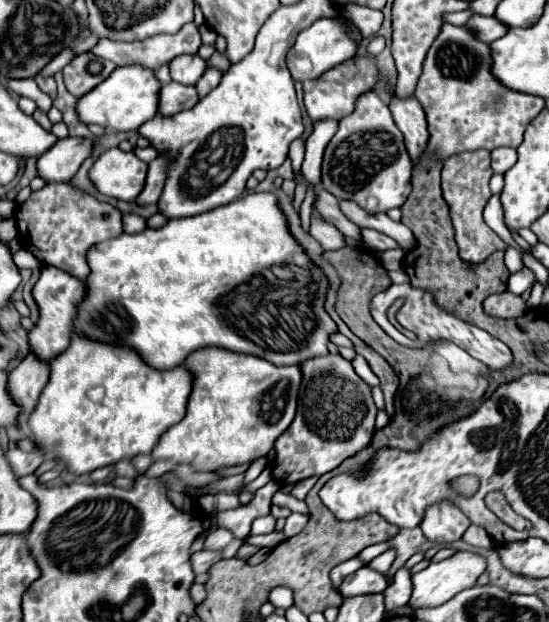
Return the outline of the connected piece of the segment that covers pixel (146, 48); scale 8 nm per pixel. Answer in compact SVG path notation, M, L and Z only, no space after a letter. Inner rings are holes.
M186 23L178 33L174 35L154 35L144 41L110 41L110 39L100 39L98 45L92 49L94 55L104 57L114 61L116 65L130 65L130 63L140 63L150 69L158 69L162 63L186 55L186 53L196 53L202 45L198 27L194 23Z

